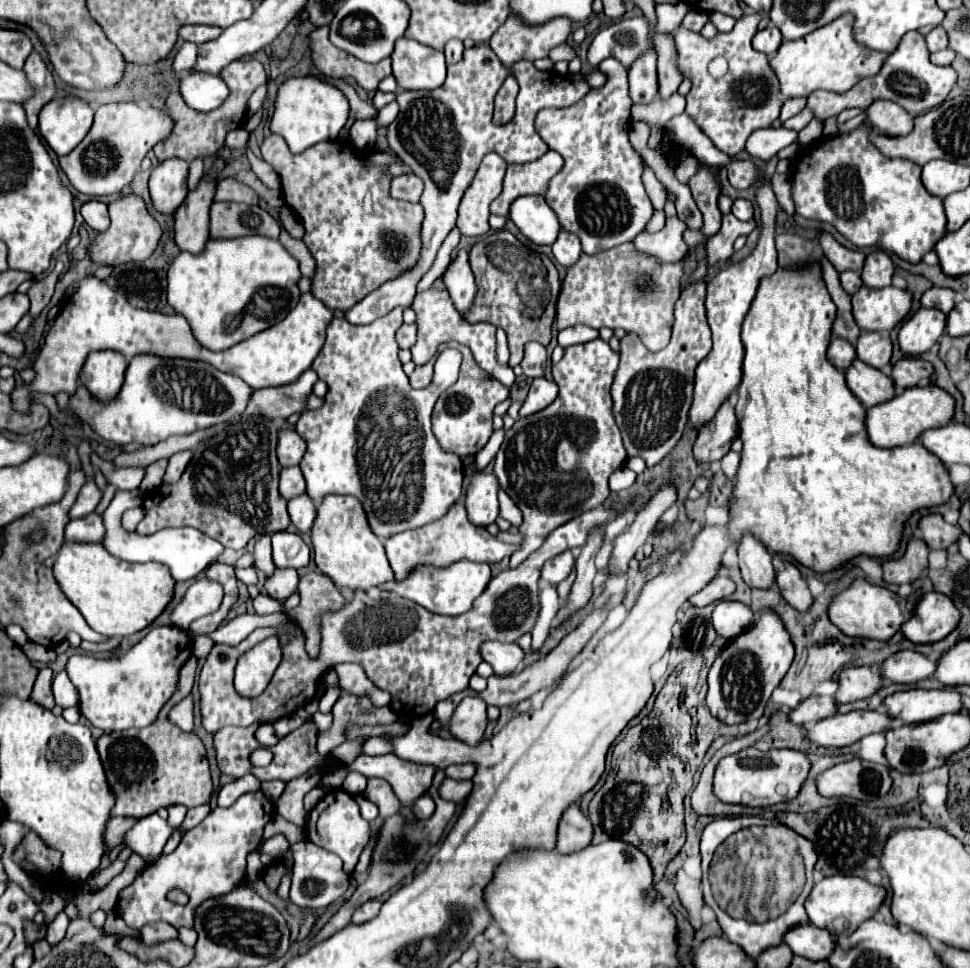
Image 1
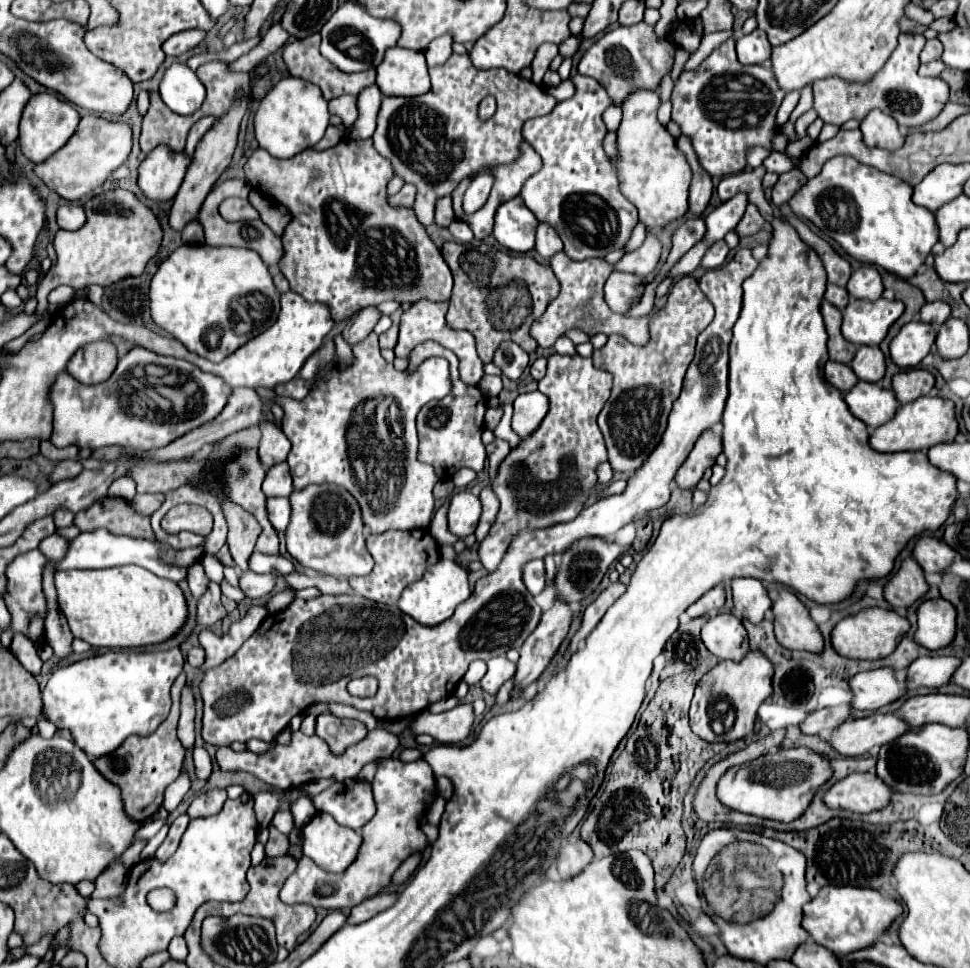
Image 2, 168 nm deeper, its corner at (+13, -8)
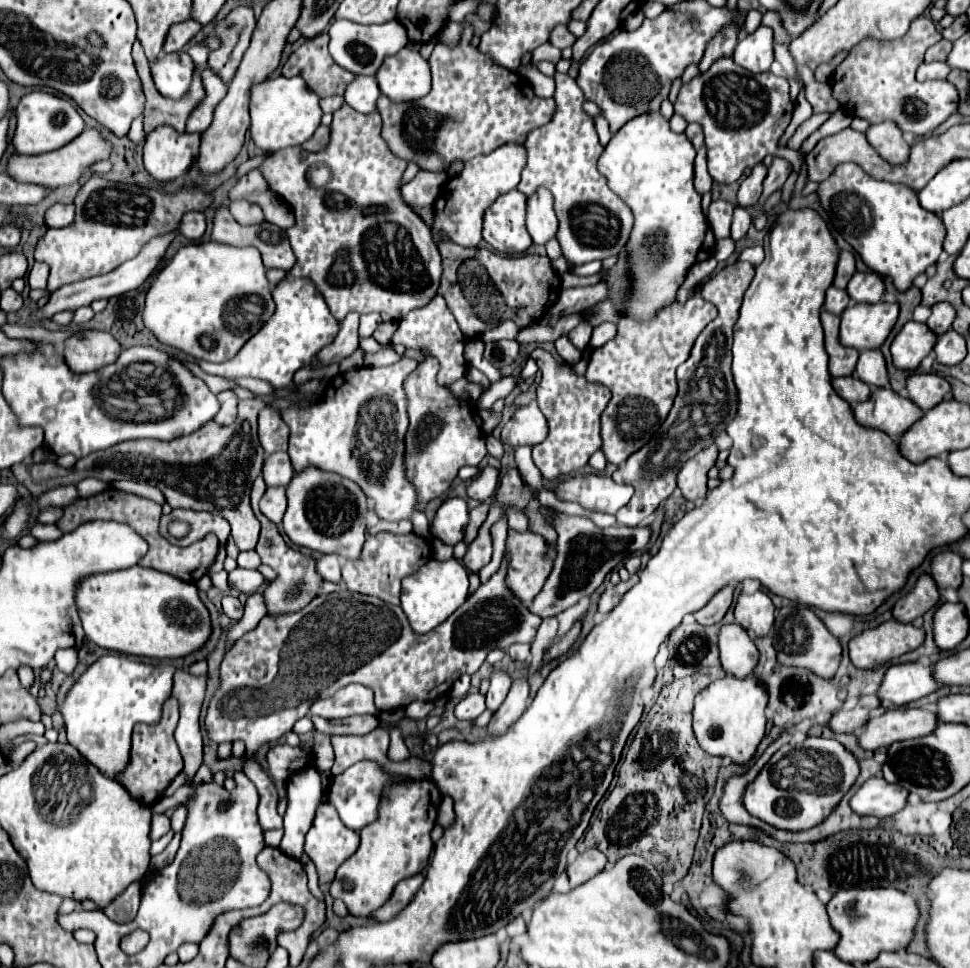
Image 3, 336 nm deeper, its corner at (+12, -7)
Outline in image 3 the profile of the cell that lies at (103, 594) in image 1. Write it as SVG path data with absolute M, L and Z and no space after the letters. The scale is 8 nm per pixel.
M132 566L84 578L76 590L76 604L86 640L122 654L158 660L184 658L200 650L212 634L210 612L202 604L196 584L154 568Z

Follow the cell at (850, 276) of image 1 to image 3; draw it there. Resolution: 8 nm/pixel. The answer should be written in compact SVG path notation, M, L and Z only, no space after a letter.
M830 286L828 288L828 292L826 292L826 302L824 302L824 308L828 310L828 312L832 312L832 314L842 314L844 312L844 308L850 304L850 298L848 298L848 294L846 294L846 290L838 290L838 288L834 288L834 286Z

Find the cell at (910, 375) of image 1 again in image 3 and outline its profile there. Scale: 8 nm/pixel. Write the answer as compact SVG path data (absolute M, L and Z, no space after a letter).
M912 374L906 382L906 388L910 392L910 400L924 412L940 404L952 392L948 380L938 374Z

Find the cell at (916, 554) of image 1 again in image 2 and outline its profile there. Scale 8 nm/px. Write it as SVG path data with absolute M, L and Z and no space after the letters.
M903 559L899 571L887 581L883 595L893 607L909 607L921 595L927 593L927 581L923 577L923 569L911 559Z

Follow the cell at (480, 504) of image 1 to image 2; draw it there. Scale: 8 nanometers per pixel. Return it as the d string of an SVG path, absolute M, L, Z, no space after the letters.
M461 491L451 497L449 507L449 531L457 537L467 537L475 533L481 517L481 501L471 491Z

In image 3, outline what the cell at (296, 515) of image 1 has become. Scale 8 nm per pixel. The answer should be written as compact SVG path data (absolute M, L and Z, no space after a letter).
M268 488L260 500L260 510L266 518L270 518L276 526L282 524L282 516L286 512L286 492L284 488Z

